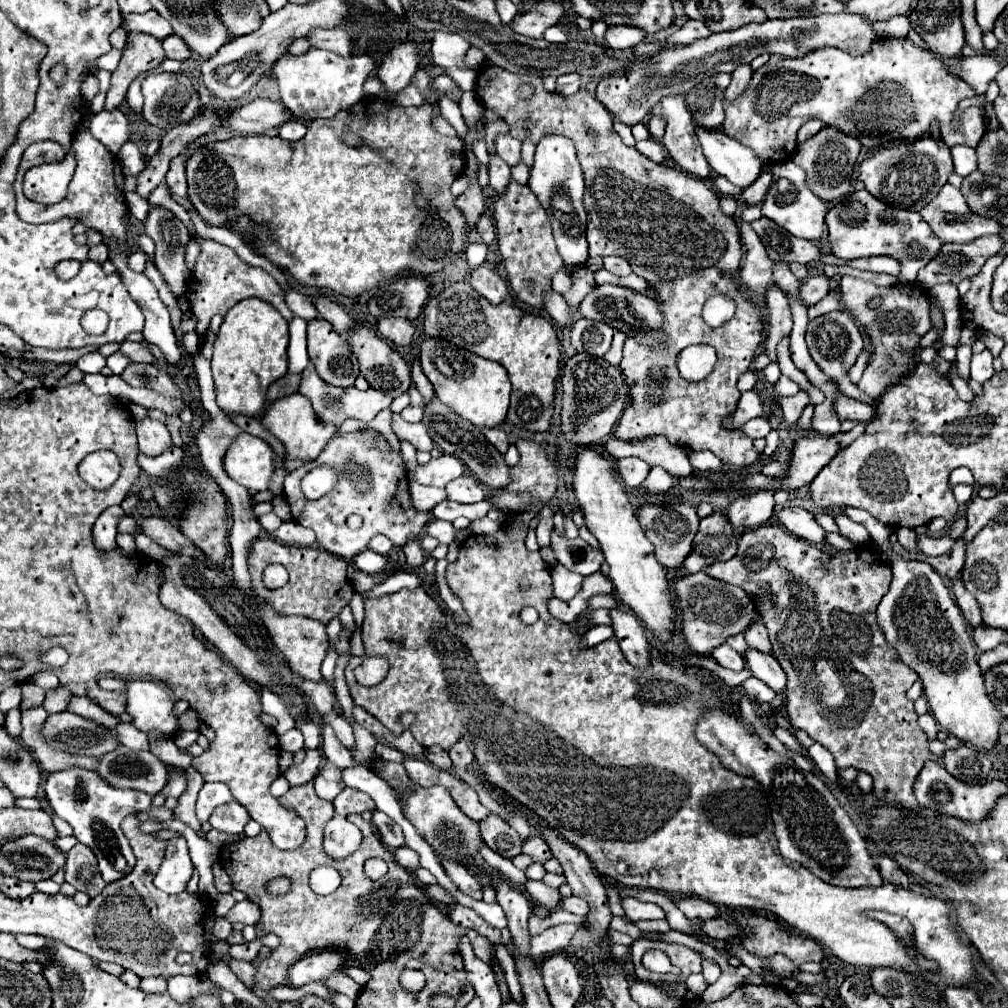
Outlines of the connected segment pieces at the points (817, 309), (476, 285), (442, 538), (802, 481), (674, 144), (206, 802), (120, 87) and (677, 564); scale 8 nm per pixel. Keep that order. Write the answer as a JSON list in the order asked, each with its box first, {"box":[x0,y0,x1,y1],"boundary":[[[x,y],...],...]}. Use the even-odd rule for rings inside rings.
[{"box":[808,289,842,319],"boundary":[[[832,289],[822,301],[818,301],[812,307],[808,307],[808,317],[814,319],[814,317],[826,315],[826,313],[830,313],[834,309],[842,309],[842,305],[840,305],[840,291],[838,289]]]},{"box":[470,265,508,305],"boundary":[[[482,265],[470,273],[470,285],[474,291],[478,291],[482,297],[486,297],[490,303],[498,305],[508,295],[506,281],[494,273],[488,265]]]},{"box":[424,519,454,545],"boundary":[[[434,519],[432,523],[428,523],[426,525],[426,529],[424,529],[428,535],[432,535],[432,537],[436,537],[442,545],[450,545],[452,541],[454,541],[454,527],[452,527],[452,523],[448,523],[448,521],[440,521],[440,519]]]},{"box":[780,423,864,491],"boundary":[[[858,423],[848,433],[838,433],[838,437],[798,437],[794,441],[792,459],[786,475],[780,479],[780,487],[784,491],[796,491],[812,483],[812,479],[834,459],[834,455],[848,447],[854,439],[864,433],[864,425]]]},{"box":[652,97,710,179],"boundary":[[[684,97],[662,99],[662,103],[654,107],[652,115],[662,115],[668,121],[662,145],[668,149],[672,161],[696,179],[706,179],[710,173],[710,165],[706,163],[700,141],[696,137],[692,115],[682,107],[686,107]]]},{"box":[196,782,232,823],"boundary":[[[205,782],[202,791],[198,793],[196,802],[196,815],[198,819],[204,823],[210,817],[210,811],[214,811],[214,807],[228,803],[232,799],[232,793],[224,783]]]},{"box":[104,33,166,111],"boundary":[[[130,33],[122,59],[112,75],[112,85],[106,95],[104,109],[112,111],[120,107],[120,103],[126,99],[126,91],[130,83],[138,75],[154,71],[164,59],[166,59],[166,53],[158,39],[142,33]]]},{"box":[638,503,700,569],"boundary":[[[678,503],[674,507],[666,507],[666,505],[642,505],[638,509],[638,519],[640,519],[640,527],[644,531],[644,535],[652,541],[654,551],[656,551],[656,559],[666,565],[668,569],[680,569],[684,559],[690,555],[692,551],[692,539],[698,533],[698,523],[700,517],[696,515],[696,509],[684,503]]]}]

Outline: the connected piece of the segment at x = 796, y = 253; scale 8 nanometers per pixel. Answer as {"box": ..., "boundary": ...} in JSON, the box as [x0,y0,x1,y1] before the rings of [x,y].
{"box":[750,217,824,265],"boundary":[[[762,217],[762,219],[758,219],[750,225],[758,233],[758,237],[762,239],[762,243],[768,251],[768,257],[772,261],[808,265],[812,261],[824,259],[824,255],[822,255],[822,251],[818,249],[816,243],[806,241],[806,239],[796,239],[794,235],[790,235],[788,231],[784,231],[782,227],[778,227],[770,219]]]}

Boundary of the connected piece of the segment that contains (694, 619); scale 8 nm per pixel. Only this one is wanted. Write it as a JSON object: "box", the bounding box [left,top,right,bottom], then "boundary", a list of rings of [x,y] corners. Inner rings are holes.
{"box":[676,571,760,655],"boundary":[[[704,571],[686,575],[676,581],[676,607],[682,615],[682,633],[686,643],[698,655],[712,653],[712,649],[720,647],[730,635],[744,633],[754,623],[754,619],[760,617],[760,613],[750,607],[750,597],[744,589],[726,585],[706,575]]]}

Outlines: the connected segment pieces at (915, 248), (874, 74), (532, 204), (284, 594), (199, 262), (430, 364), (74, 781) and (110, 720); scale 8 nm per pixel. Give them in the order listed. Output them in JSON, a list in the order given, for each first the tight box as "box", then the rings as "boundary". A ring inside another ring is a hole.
[{"box":[826,189,942,283],"boundary":[[[866,189],[854,191],[840,203],[836,203],[826,213],[826,225],[830,231],[828,241],[836,257],[850,261],[858,257],[888,255],[900,263],[900,275],[898,275],[900,283],[914,283],[918,269],[930,263],[930,259],[942,247],[940,239],[936,239],[934,233],[930,233],[928,223],[922,221],[920,213],[892,209],[882,201],[878,201],[874,195],[870,195]]]},{"box":[722,39,986,163],"boundary":[[[876,39],[870,51],[862,57],[852,57],[836,47],[822,47],[798,59],[772,55],[766,65],[752,73],[748,87],[744,89],[742,95],[738,95],[738,99],[734,101],[724,99],[726,123],[722,125],[722,133],[754,149],[756,155],[762,155],[766,163],[790,159],[798,147],[796,133],[810,119],[820,119],[830,127],[838,127],[840,131],[854,135],[868,149],[892,147],[894,143],[914,141],[922,135],[928,135],[932,121],[936,119],[940,123],[942,141],[948,147],[954,145],[976,147],[982,135],[986,133],[986,123],[980,109],[978,107],[964,109],[962,119],[954,123],[958,103],[974,95],[976,91],[966,81],[952,75],[942,61],[938,61],[932,53],[916,47],[910,39]]]},{"box":[492,181,564,307],"boundary":[[[510,181],[506,193],[500,195],[498,201],[494,203],[492,217],[498,235],[498,249],[504,259],[504,267],[508,271],[508,283],[514,295],[530,307],[542,307],[544,291],[552,288],[552,275],[564,267],[562,258],[557,253],[552,228],[544,207],[538,203],[536,195],[528,189],[528,185]]]},{"box":[248,537,352,625],"boundary":[[[260,537],[254,541],[250,553],[248,553],[248,569],[252,575],[252,589],[266,601],[274,603],[274,607],[286,615],[304,615],[318,619],[320,623],[328,625],[334,617],[340,615],[340,611],[350,603],[352,599],[352,581],[346,575],[348,561],[342,557],[336,557],[324,549],[314,549],[314,547],[294,547],[294,545],[284,545],[272,537]],[[270,563],[282,563],[290,579],[284,587],[268,591],[262,583],[262,571]]]},{"box":[188,229,294,335],"boundary":[[[190,229],[190,235],[200,245],[200,255],[196,257],[196,265],[194,265],[194,271],[192,271],[194,273],[192,275],[192,285],[190,285],[190,291],[188,291],[190,311],[198,317],[198,325],[196,325],[198,335],[204,335],[208,331],[210,319],[214,315],[224,317],[230,307],[234,307],[238,301],[248,299],[248,297],[258,297],[258,299],[274,305],[286,321],[292,321],[294,313],[288,309],[288,305],[284,301],[284,291],[280,289],[280,285],[274,281],[274,277],[270,273],[266,273],[260,267],[252,267],[252,265],[244,263],[226,245],[220,245],[216,241],[210,241],[210,239],[196,237],[194,229]]]},{"box":[418,337,512,427],"boundary":[[[426,337],[424,343],[420,345],[418,357],[424,375],[434,385],[436,397],[444,405],[452,407],[462,419],[468,419],[478,427],[498,427],[506,419],[512,385],[506,369],[500,363],[478,357],[466,349],[456,349],[456,347],[448,349],[440,341],[430,337]]]},{"box":[44,767,152,883],"boundary":[[[74,767],[58,773],[48,773],[44,789],[54,813],[72,825],[74,837],[80,843],[88,845],[94,851],[106,883],[114,883],[132,873],[136,857],[120,829],[120,821],[130,813],[146,811],[152,801],[148,793],[134,789],[110,789],[110,785],[104,783],[98,775]]]},{"box":[68,695,120,729],"boundary":[[[72,695],[70,701],[68,701],[68,711],[72,713],[78,713],[82,717],[88,717],[88,719],[94,719],[96,723],[102,723],[104,727],[110,727],[114,729],[120,721],[118,717],[114,717],[112,713],[104,711],[96,701],[92,701],[90,697],[80,697],[80,695]]]}]

